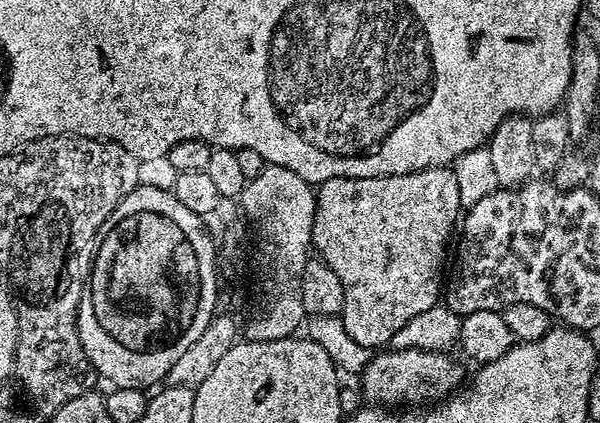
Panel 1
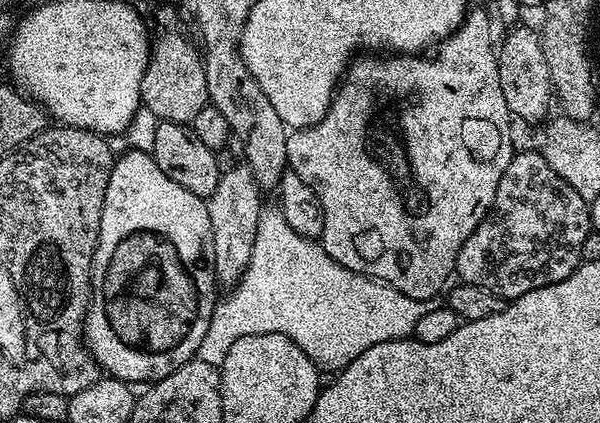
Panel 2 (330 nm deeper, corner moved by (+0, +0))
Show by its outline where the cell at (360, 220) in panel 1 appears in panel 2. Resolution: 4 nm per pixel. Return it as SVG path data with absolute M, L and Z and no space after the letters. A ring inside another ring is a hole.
M473 7L459 28L431 54L392 54L384 58L388 60L357 59L341 79L328 113L317 124L293 131L286 142L288 168L306 182L306 186L313 190L321 204L321 212L324 215L322 243L326 254L330 254L330 258L334 258L350 270L360 272L363 276L371 276L384 284L391 284L410 298L430 300L439 297L440 291L445 291L444 283L450 278L453 279L456 259L466 238L474 234L476 227L491 212L492 205L496 202L498 184L502 182L502 176L506 174L506 168L510 166L514 155L514 116L508 111L502 86L499 85L499 59L494 44L492 48L492 30L494 24L489 13L483 7Z

